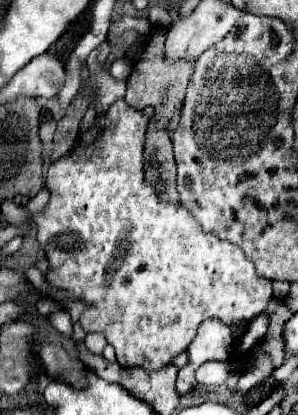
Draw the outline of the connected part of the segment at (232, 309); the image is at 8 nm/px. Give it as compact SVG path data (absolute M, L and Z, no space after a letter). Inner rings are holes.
M116 100L104 114L96 116L94 120L96 122L90 122L90 126L78 134L72 148L66 154L62 154L48 168L46 188L50 190L50 200L40 212L32 214L32 220L38 226L36 238L38 238L40 246L46 250L46 258L48 258L48 264L50 264L44 278L52 288L66 290L70 300L82 300L86 304L86 310L80 316L80 326L88 334L90 332L102 332L106 336L108 344L112 344L116 348L116 360L120 362L120 366L138 366L138 368L144 368L148 372L154 372L154 370L160 370L160 368L172 364L172 360L188 348L188 344L192 342L192 338L196 334L196 328L202 320L218 318L224 324L232 324L232 322L240 322L240 320L252 320L258 314L262 314L268 308L268 302L272 300L272 282L268 278L262 278L262 276L256 274L254 264L246 258L246 254L240 246L236 246L228 240L220 240L216 234L204 232L200 222L190 214L190 210L184 204L172 204L168 200L160 200L156 188L144 176L144 144L146 144L146 130L148 130L150 118L144 116L142 110L132 108L124 100ZM120 246L124 246L124 260L114 258Z

